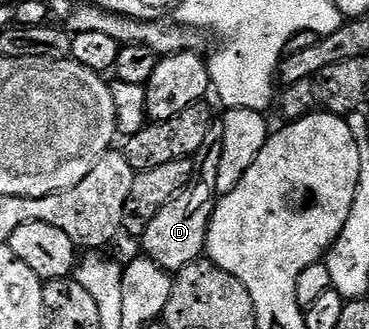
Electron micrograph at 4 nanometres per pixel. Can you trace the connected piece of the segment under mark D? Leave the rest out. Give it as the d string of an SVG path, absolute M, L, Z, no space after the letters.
M215 122L203 141L203 146L199 146L197 151L195 178L189 181L189 185L175 199L167 202L167 206L163 206L155 218L151 218L151 226L147 226L147 230L139 237L139 244L145 251L142 253L170 274L176 274L183 266L202 259L213 208L219 199L215 178L219 174L219 158L222 155L223 126Z

